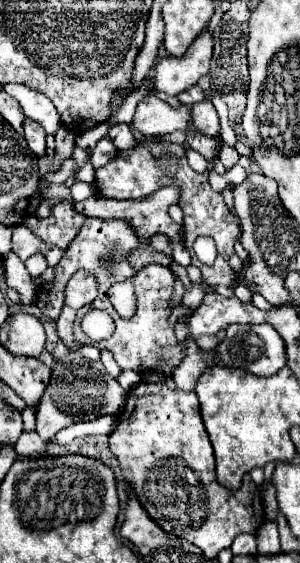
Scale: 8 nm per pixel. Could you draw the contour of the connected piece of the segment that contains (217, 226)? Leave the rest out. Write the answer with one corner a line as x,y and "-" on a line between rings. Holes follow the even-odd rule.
152,142
152,144
140,144
132,150
122,150
118,152
116,160
112,160
110,164
102,166
96,170
95,186
98,192
106,198
116,198
116,200
136,200
136,198
144,198
150,196
152,192
156,192
158,188
164,186
176,186
180,190
180,200
178,206
184,212
184,246
192,256
192,264
198,266
202,270
202,276
208,284
218,286
218,284
226,284
226,286
234,286
236,282
236,272
232,270
228,258
234,254
234,244
240,236
240,222
234,216
232,210
228,210
224,196
216,190
212,190
210,182
208,182
208,174
212,168
208,168
204,174
194,172
184,156
184,146
178,144
170,144
170,142
-
198,236
212,236
216,240
216,248
218,248
218,258
212,266
204,266
200,264
200,260
196,258
192,244

